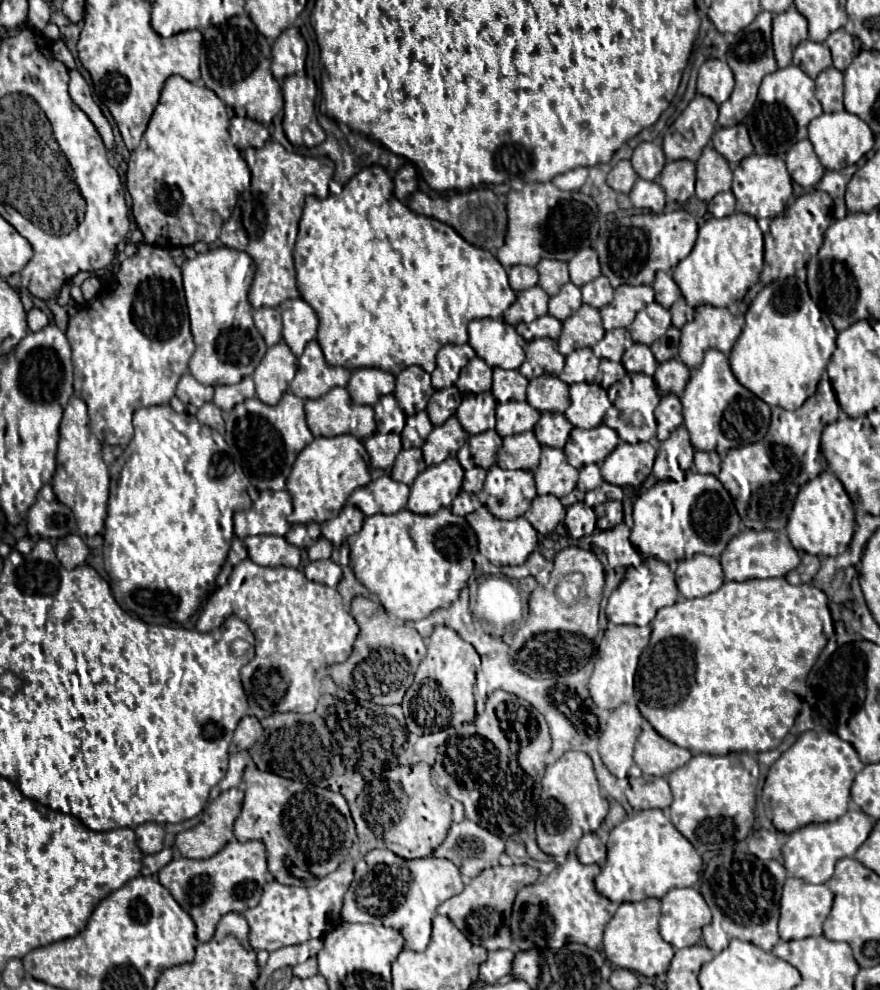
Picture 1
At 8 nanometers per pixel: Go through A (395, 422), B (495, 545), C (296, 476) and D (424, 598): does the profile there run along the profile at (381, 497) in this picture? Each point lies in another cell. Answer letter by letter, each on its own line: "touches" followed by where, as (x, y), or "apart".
A: apart
B: apart
C: touches (355, 489)
D: touches (386, 513)

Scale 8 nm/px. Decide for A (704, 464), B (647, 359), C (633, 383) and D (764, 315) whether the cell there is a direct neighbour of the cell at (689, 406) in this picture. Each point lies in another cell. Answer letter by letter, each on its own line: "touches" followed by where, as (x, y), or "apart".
A: touches (705, 451)
B: apart
C: apart
D: touches (735, 374)

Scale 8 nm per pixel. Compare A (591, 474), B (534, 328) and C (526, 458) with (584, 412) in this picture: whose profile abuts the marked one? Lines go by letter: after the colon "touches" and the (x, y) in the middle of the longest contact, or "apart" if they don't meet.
A: apart
B: apart
C: apart

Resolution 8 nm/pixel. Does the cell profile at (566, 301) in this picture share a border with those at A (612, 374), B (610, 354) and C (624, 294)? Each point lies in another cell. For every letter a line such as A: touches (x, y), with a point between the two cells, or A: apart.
A: apart
B: apart
C: apart

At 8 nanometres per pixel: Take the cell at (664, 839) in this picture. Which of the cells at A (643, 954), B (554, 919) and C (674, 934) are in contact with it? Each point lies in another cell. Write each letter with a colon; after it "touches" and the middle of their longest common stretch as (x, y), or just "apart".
A: touches (641, 900)
B: touches (600, 893)
C: touches (678, 887)

